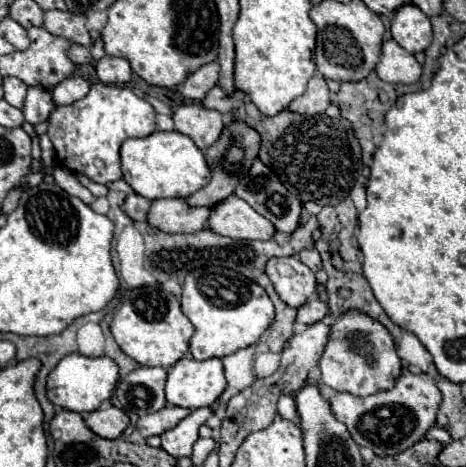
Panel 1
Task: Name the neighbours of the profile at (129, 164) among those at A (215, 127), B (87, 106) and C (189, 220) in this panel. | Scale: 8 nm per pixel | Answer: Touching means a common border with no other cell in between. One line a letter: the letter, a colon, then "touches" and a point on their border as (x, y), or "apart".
A: touches (191, 139)
B: touches (121, 145)
C: touches (168, 197)

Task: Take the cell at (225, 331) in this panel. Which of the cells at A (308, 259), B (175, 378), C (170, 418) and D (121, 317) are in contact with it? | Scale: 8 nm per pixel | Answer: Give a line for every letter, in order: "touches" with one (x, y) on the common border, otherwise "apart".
A: apart
B: touches (205, 359)
C: apart
D: touches (191, 324)

